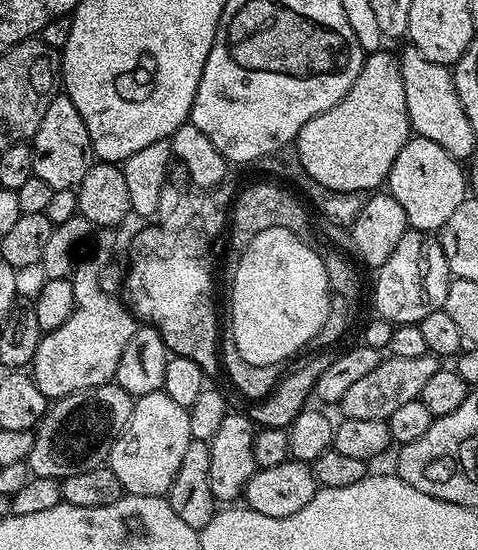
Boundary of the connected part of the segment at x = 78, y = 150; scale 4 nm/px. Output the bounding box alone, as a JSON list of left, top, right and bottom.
[31,93,95,192]

